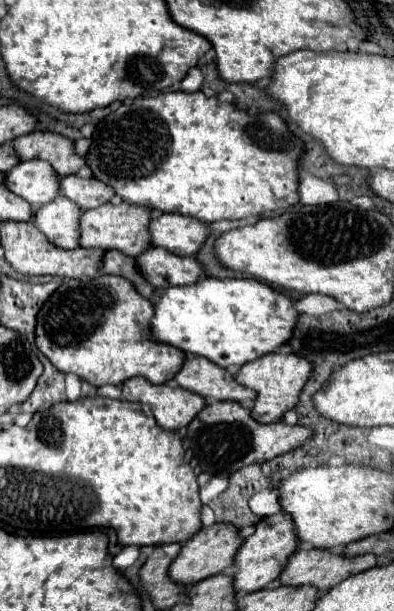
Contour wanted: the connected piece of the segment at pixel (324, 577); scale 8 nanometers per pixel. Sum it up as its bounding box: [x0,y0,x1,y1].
[280,549,378,591]

